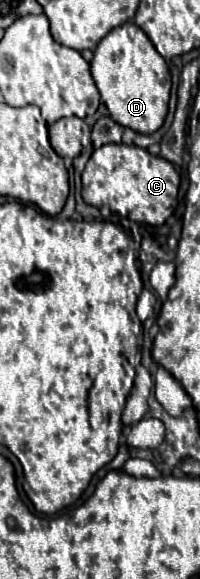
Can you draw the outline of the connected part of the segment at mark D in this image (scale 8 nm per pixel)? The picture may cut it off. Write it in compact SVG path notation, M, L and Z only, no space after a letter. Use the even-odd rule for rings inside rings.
M127 22L113 28L95 48L91 74L101 92L101 102L117 124L139 134L153 134L163 126L171 92L171 74L167 62L153 50L153 44L139 26Z

